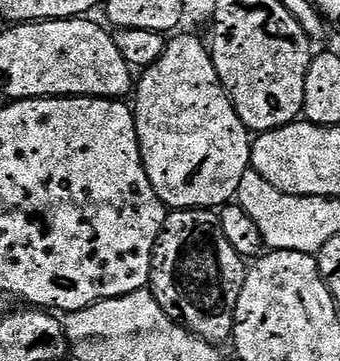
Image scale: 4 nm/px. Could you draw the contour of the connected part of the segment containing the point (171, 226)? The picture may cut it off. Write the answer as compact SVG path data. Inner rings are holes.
M172 209L160 230L158 241L152 254L152 268L148 278L148 287L158 301L158 305L180 327L184 327L191 335L205 339L207 343L220 345L232 334L232 322L236 312L236 302L242 293L245 260L226 241L226 233L222 233L219 214L212 209Z

